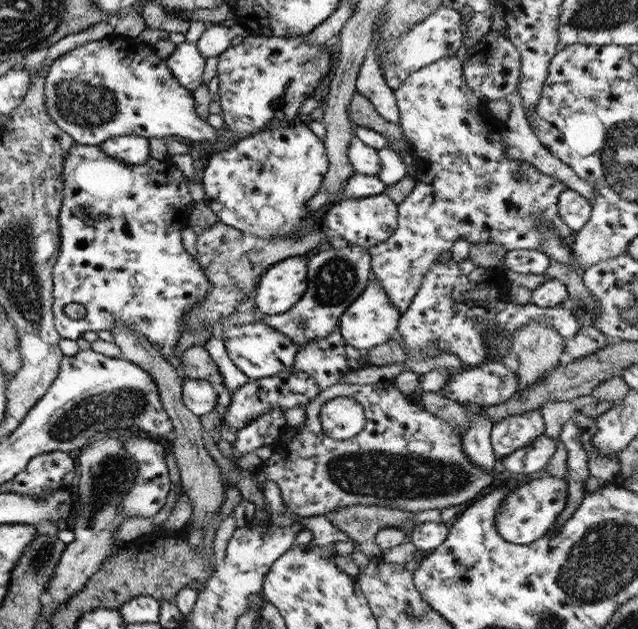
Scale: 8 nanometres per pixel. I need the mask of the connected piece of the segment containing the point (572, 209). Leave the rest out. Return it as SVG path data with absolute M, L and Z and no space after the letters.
M565 189L556 198L556 212L559 218L575 233L588 221L591 205L578 193Z

